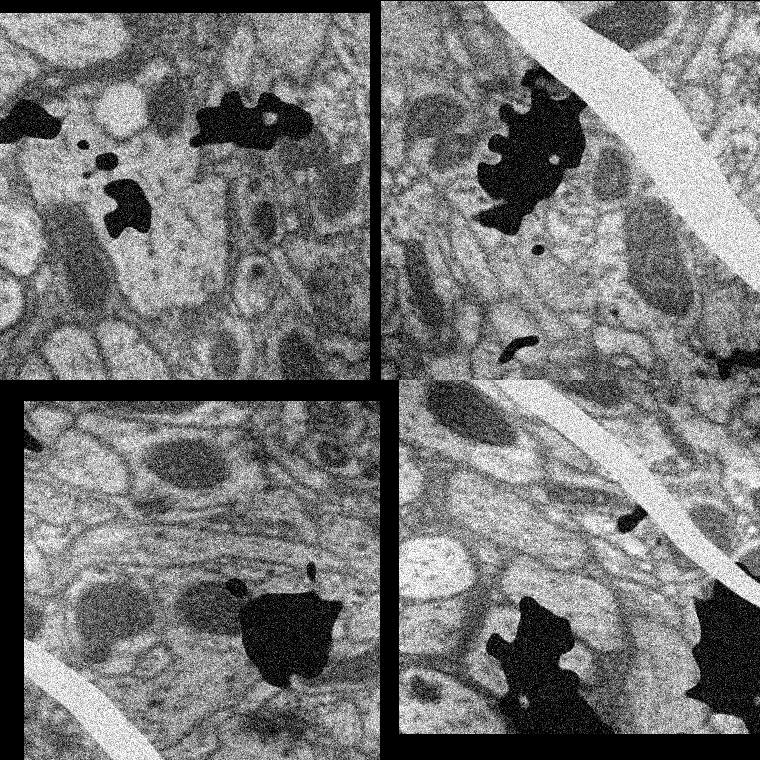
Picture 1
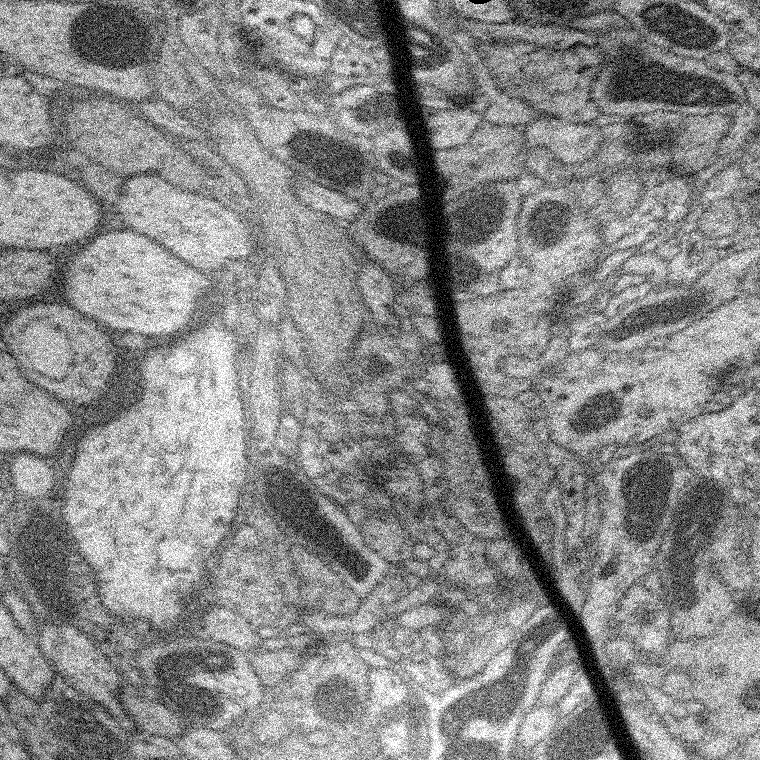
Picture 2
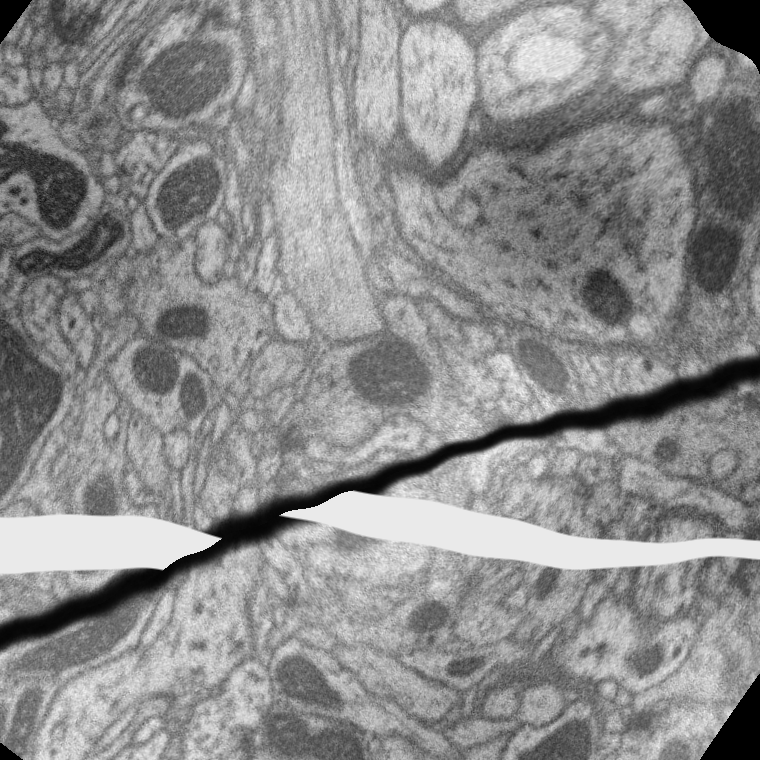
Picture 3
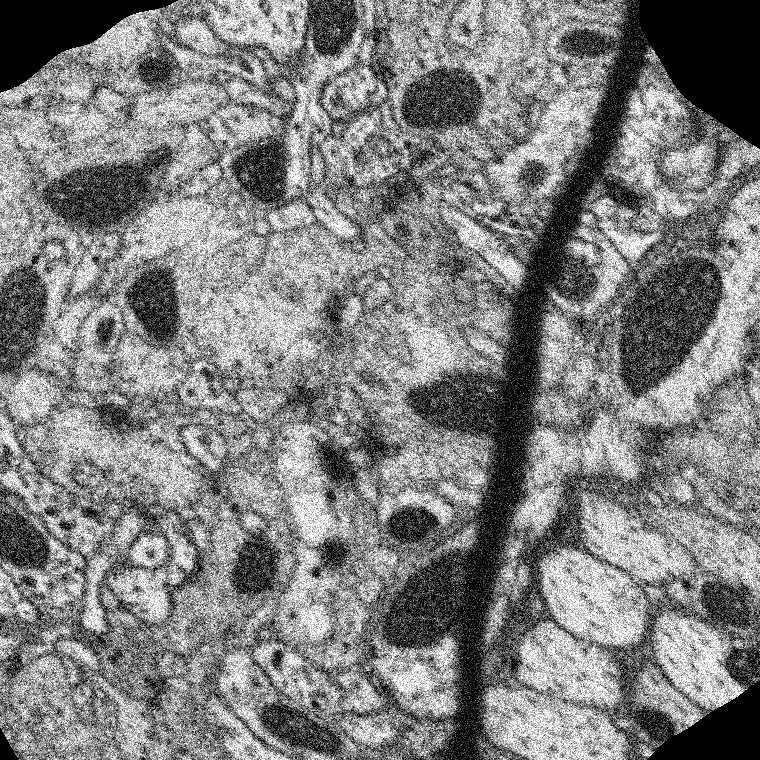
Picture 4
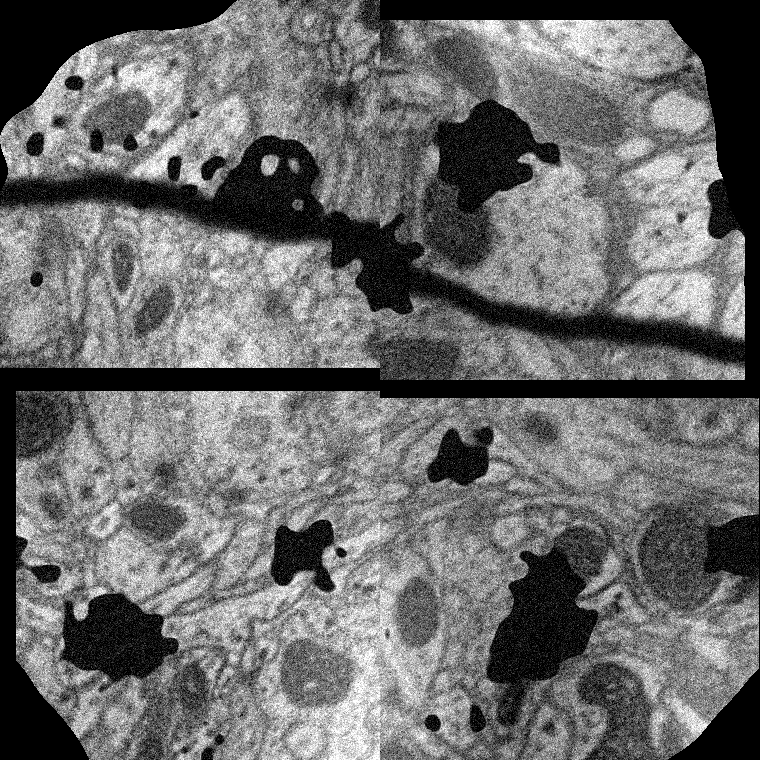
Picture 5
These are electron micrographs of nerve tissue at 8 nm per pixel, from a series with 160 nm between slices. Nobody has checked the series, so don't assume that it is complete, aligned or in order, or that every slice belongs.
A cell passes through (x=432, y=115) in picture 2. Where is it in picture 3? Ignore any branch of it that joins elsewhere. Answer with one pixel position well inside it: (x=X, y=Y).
(x=144, y=238)

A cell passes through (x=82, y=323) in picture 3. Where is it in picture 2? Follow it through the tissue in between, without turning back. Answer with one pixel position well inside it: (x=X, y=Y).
(x=577, y=143)

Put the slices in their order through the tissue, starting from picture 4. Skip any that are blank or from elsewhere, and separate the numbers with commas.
4, 5, 3, 2, 1

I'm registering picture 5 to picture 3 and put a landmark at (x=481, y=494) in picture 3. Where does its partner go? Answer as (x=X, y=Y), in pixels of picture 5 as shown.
(x=232, y=273)

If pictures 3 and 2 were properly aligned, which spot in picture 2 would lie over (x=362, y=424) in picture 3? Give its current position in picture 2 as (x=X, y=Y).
(x=433, y=386)

